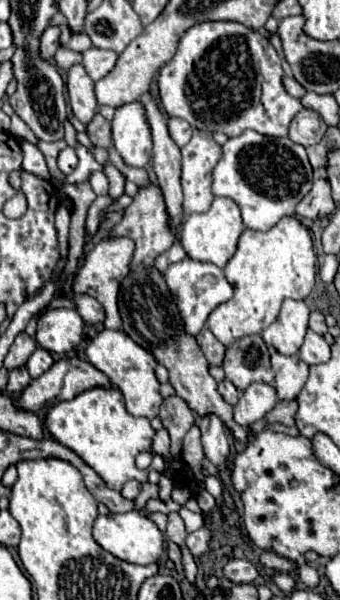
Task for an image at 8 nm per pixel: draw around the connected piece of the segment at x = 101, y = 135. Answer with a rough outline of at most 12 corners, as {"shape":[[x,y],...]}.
{"shape":[[96,113],[86,125],[92,145],[112,145],[110,123]]}

